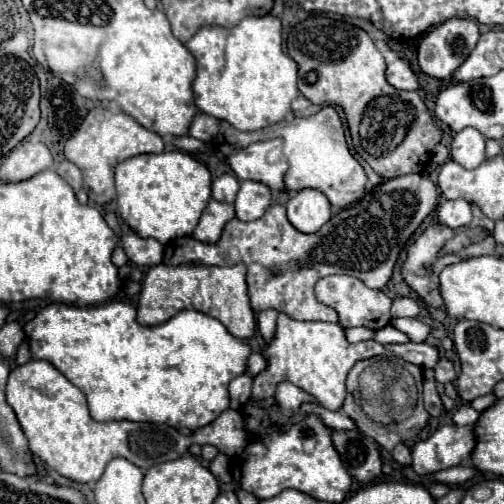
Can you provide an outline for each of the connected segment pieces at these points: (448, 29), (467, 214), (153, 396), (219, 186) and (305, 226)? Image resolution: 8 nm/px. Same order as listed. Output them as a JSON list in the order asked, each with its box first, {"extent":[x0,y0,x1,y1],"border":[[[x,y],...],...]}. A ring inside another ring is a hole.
[{"extent":[418,19,480,79],"border":[[[448,19],[430,29],[418,45],[420,69],[436,79],[452,79],[452,71],[464,63],[480,37],[478,25],[470,19]]]},{"extent":[438,199,472,229],"border":[[[464,199],[456,201],[442,201],[438,205],[438,221],[450,229],[464,227],[472,221],[472,209],[470,203]]]},{"extent":[24,301,252,431],"border":[[[110,301],[94,307],[52,303],[24,325],[24,333],[30,341],[32,357],[50,361],[86,395],[92,419],[168,423],[170,427],[188,427],[192,431],[212,423],[230,407],[228,383],[246,373],[246,361],[252,353],[248,343],[232,337],[218,319],[206,313],[184,309],[160,325],[146,327],[136,321],[134,307],[122,301]]]},{"extent":[212,173,240,203],"border":[[[224,173],[212,183],[212,197],[222,203],[234,203],[238,189],[240,189],[238,179],[230,173]]]},{"extent":[288,189,330,233],"border":[[[304,189],[288,199],[288,219],[302,233],[316,233],[330,221],[330,203],[322,191]]]}]

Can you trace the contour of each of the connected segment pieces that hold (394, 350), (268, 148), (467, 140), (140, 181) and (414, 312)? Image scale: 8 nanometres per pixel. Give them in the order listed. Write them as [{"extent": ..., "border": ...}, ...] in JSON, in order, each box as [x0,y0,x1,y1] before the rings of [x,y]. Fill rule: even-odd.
[{"extent":[250,313,440,411],"border":[[[284,313],[278,315],[278,327],[274,341],[266,347],[264,357],[268,361],[268,367],[254,377],[254,387],[250,401],[258,407],[272,407],[276,385],[282,381],[290,381],[302,391],[310,393],[316,403],[330,411],[338,411],[346,399],[346,375],[354,367],[354,363],[362,359],[370,359],[376,355],[390,355],[406,359],[414,365],[420,365],[424,369],[432,369],[436,361],[440,359],[438,351],[428,343],[406,343],[406,345],[380,345],[376,341],[362,341],[362,343],[348,343],[344,337],[344,329],[338,323],[312,323],[312,321],[296,321]]]},{"extent":[224,139,288,191],"border":[[[272,139],[272,141],[260,141],[252,143],[246,149],[238,151],[236,155],[230,155],[224,159],[224,163],[238,175],[238,179],[246,181],[260,181],[268,185],[272,191],[282,191],[284,187],[284,173],[288,169],[288,163],[284,159],[272,161],[272,153],[280,151],[282,141]]]},{"extent":[450,127,486,169],"border":[[[472,127],[462,129],[452,139],[450,155],[462,167],[476,169],[486,159],[486,153],[484,153],[484,135],[478,133],[476,129],[472,129]]]},{"extent":[114,151,210,243],"border":[[[164,151],[158,155],[136,155],[122,163],[118,163],[114,173],[116,188],[116,212],[122,221],[142,239],[158,239],[160,243],[168,243],[178,237],[192,235],[194,227],[198,225],[198,219],[202,211],[206,209],[210,201],[210,171],[204,163],[196,161],[188,153],[182,151]]]},{"extent":[392,297,420,319],"border":[[[398,297],[392,303],[392,319],[398,317],[418,317],[420,307],[414,299],[406,299],[406,297]]]}]

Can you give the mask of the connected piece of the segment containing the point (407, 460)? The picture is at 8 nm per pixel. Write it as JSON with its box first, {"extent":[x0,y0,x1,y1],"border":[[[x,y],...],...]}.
{"extent":[392,445,412,465],"border":[[[396,445],[396,449],[392,451],[394,461],[398,461],[400,465],[410,465],[412,457],[410,457],[410,449],[406,445]]]}

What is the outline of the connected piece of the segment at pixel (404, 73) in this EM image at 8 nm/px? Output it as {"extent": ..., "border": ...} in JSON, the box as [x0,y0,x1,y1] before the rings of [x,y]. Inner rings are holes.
{"extent":[386,59,418,91],"border":[[[396,59],[386,67],[386,81],[396,89],[406,89],[406,91],[418,89],[416,75],[412,73],[408,61],[404,61],[404,59]]]}

